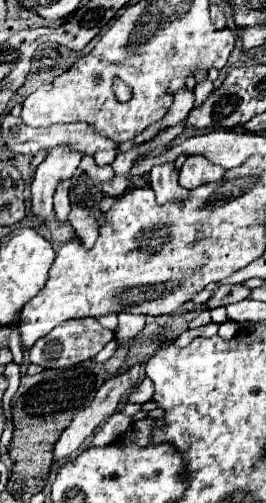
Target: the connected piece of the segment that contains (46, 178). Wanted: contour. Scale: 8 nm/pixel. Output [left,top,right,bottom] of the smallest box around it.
[31,145,83,221]

